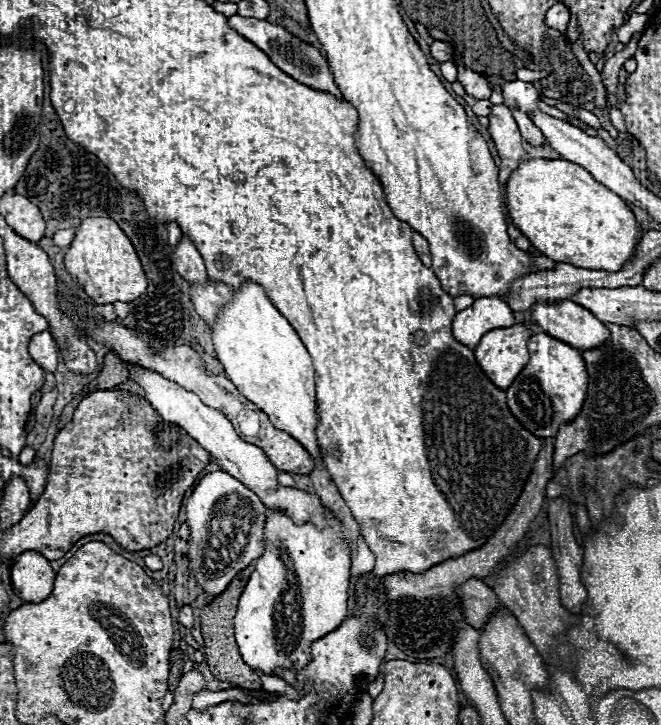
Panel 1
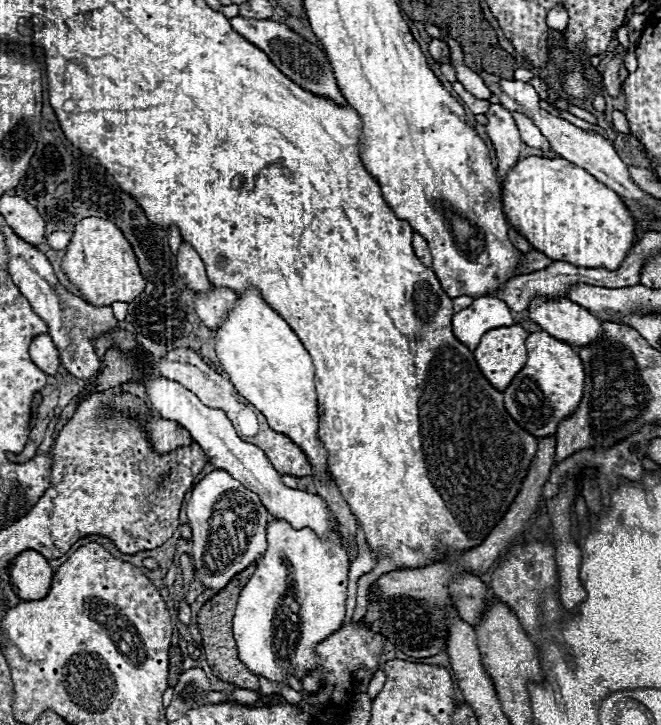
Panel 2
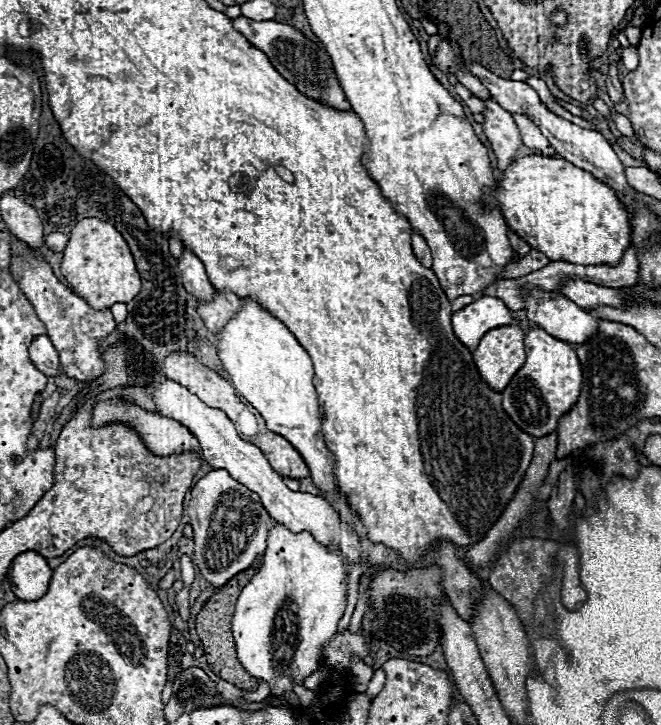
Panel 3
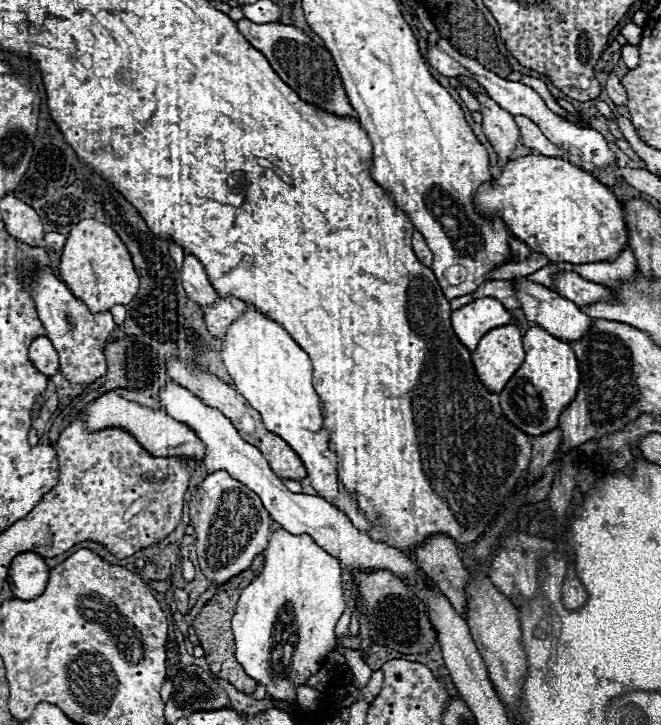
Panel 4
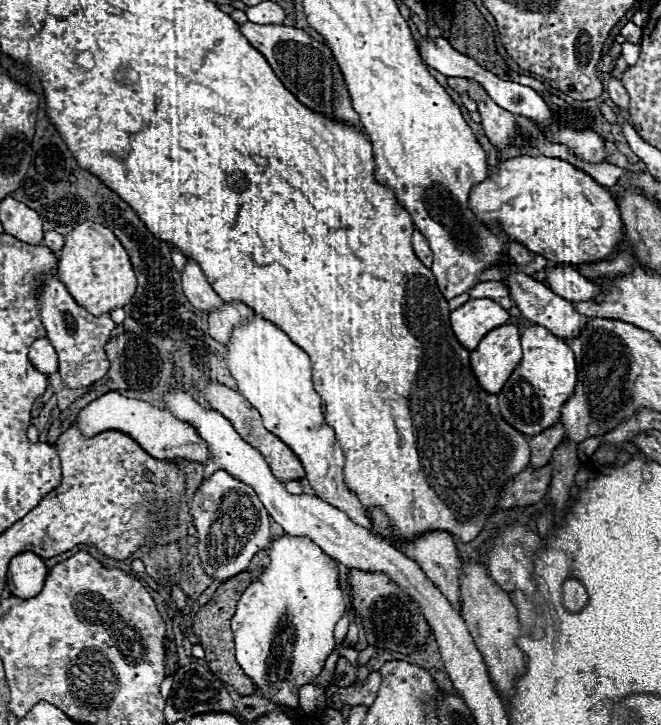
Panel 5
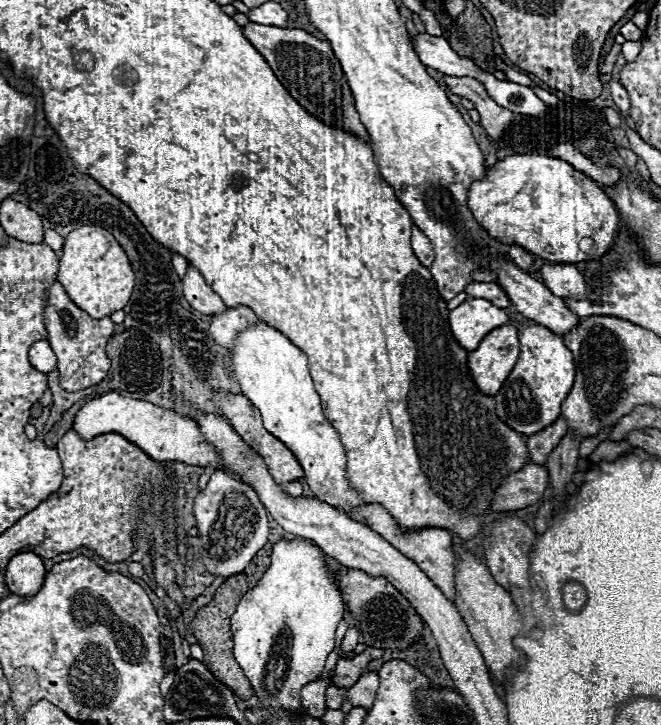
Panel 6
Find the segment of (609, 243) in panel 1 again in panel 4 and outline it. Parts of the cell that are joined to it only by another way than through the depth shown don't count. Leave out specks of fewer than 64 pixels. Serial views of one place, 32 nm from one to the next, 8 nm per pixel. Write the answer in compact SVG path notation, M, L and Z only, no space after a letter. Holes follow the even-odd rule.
M520 156L508 160L502 166L500 176L492 178L492 182L486 182L476 190L474 206L480 216L486 218L498 216L514 238L522 240L532 252L544 254L550 262L570 262L570 264L612 262L618 258L628 240L624 214L614 192L610 192L610 188L600 184L592 174L584 172L582 168L562 158Z

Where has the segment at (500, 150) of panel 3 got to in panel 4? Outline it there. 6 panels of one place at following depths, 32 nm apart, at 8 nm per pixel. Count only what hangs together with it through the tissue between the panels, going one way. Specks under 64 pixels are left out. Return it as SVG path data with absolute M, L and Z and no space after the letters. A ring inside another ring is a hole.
M470 90L470 92L480 102L482 128L498 154L498 166L504 166L510 160L510 152L516 148L516 142L520 138L518 126L514 124L514 116L510 112L502 110L486 94L474 92L474 90Z

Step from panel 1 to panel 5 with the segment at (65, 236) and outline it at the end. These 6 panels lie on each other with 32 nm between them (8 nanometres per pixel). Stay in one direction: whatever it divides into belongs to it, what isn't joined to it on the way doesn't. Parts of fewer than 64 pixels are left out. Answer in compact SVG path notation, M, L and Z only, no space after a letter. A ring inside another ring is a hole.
M48 230L48 232L44 232L44 240L42 240L42 244L48 246L52 252L60 252L60 250L64 248L64 236L58 234L58 232Z

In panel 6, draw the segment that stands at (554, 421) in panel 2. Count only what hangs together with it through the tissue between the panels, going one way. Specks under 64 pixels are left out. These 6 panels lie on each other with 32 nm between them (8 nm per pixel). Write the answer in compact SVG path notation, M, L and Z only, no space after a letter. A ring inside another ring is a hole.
M524 326L518 332L518 342L520 358L494 396L496 416L516 432L536 434L536 430L550 426L560 416L560 406L574 384L574 360L562 338L544 326Z

